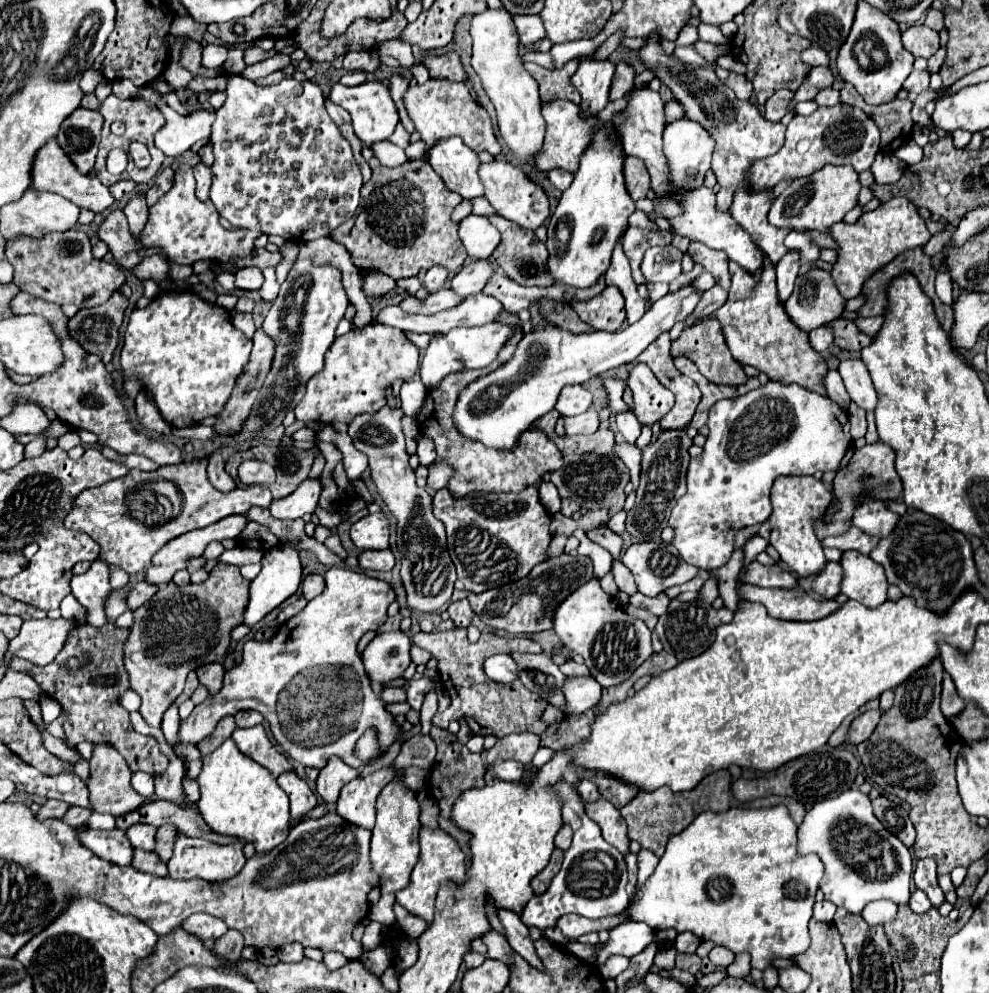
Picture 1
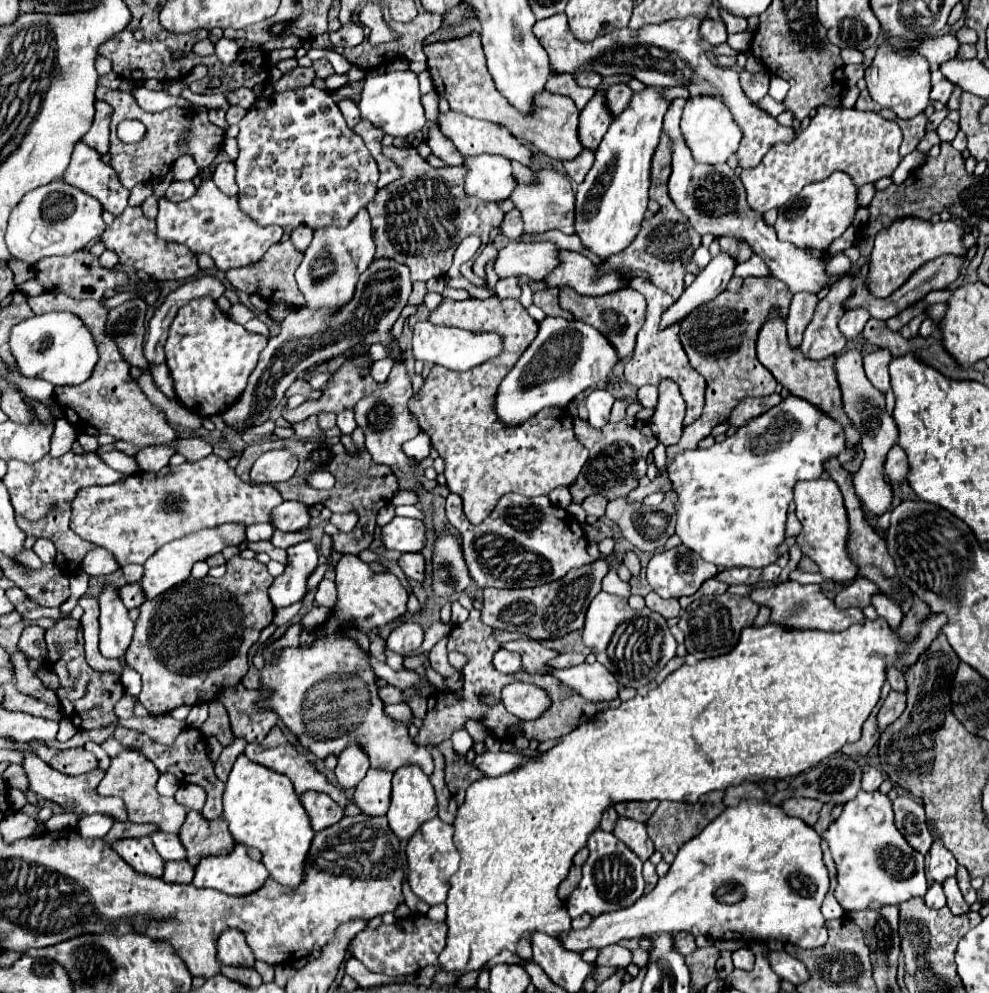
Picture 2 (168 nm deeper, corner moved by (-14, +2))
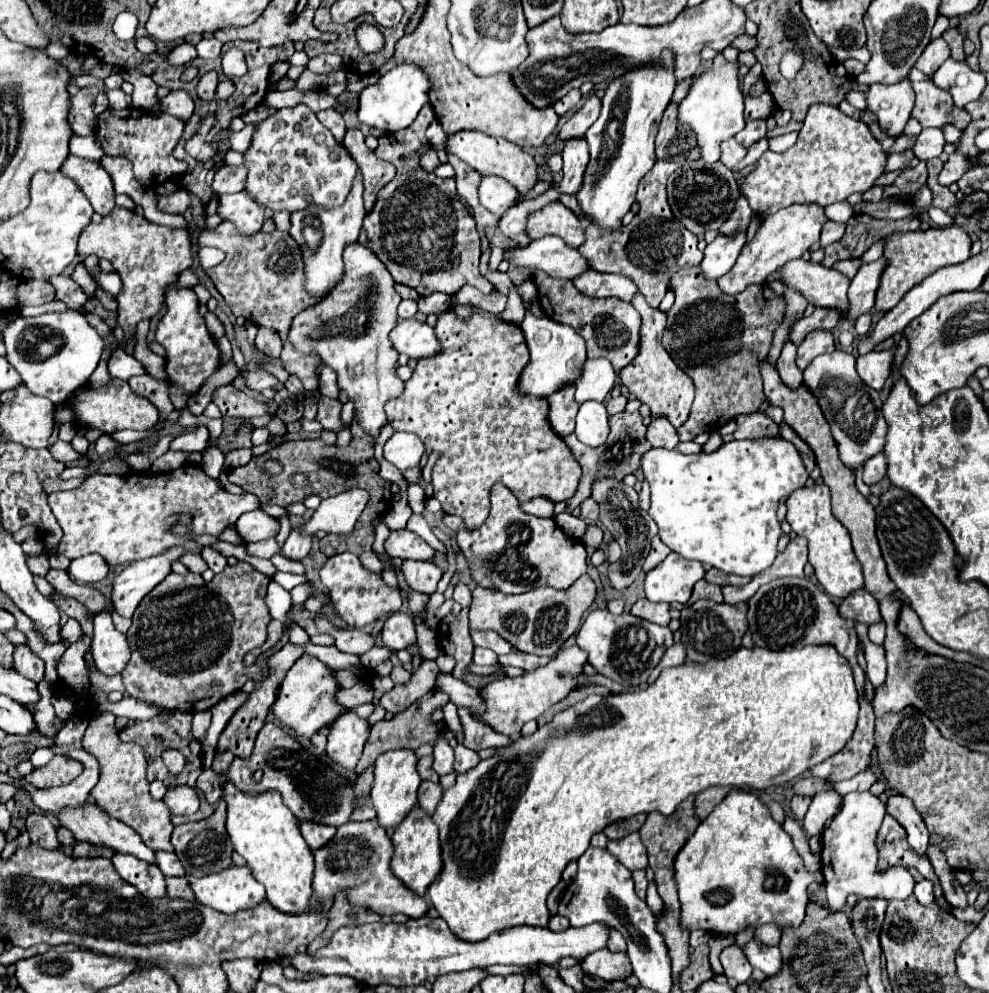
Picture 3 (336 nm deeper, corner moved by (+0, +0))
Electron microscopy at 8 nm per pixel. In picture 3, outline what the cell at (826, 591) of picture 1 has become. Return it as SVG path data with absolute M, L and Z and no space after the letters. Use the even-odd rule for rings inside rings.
M857 590L851 596L847 596L839 604L839 614L843 618L855 620L855 622L863 622L867 626L881 622L879 604L877 604L877 600L867 590Z

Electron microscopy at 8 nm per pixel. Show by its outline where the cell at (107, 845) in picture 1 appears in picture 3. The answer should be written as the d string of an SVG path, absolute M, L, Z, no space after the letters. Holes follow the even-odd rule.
M113 854L111 862L115 870L123 876L123 880L133 884L137 892L141 892L141 896L145 896L147 900L157 900L167 896L165 876L157 866L145 864L143 860L137 860L135 856L127 854Z

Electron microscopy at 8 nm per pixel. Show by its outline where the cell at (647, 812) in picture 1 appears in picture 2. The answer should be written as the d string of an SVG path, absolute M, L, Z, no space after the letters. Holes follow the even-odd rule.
M725 790L705 794L703 798L699 798L699 802L695 802L695 806L687 806L687 802L659 802L655 814L651 814L651 818L647 820L647 834L653 840L655 850L663 854L665 862L673 862L679 846L697 836L713 818L717 818L727 808L723 802L723 794Z

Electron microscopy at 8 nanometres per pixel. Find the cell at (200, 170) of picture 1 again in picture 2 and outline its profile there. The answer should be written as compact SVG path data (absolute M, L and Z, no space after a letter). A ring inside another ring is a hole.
M221 162L217 164L213 172L213 182L221 192L227 196L237 196L237 184L235 184L235 166L233 162Z

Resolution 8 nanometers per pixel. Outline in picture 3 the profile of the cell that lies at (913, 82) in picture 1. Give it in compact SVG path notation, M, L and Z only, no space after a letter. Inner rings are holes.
M931 80L913 82L911 86L915 90L915 106L911 116L917 118L923 128L943 128L947 124L953 124L953 118L949 116L953 100L949 92L937 88Z

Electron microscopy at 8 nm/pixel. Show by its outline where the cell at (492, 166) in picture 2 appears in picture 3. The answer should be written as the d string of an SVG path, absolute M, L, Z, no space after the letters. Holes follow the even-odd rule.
M483 176L479 186L479 200L497 218L501 218L513 204L517 204L519 198L521 194L507 180L501 180L499 176Z

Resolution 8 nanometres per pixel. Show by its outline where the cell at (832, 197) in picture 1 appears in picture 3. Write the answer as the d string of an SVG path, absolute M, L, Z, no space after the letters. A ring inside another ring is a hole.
M793 204L789 208L781 208L779 212L765 216L761 220L761 226L755 232L753 240L749 244L745 244L743 252L739 254L735 266L717 280L719 288L725 294L733 296L733 294L743 292L751 284L765 282L765 278L771 272L775 272L777 268L787 264L789 260L801 258L815 242L819 242L819 232L825 222L827 222L827 218L823 214L823 208L817 204Z

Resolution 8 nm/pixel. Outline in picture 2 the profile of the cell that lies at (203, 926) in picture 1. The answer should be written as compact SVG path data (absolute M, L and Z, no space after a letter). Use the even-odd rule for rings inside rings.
M225 930L217 938L217 958L231 966L253 966L253 952L247 946L241 930Z

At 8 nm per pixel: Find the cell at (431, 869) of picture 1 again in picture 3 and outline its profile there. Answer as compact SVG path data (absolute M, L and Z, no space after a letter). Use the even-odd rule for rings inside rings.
M413 808L413 812L409 812L409 818L405 818L393 832L391 836L395 852L393 852L393 860L391 860L391 870L393 874L407 886L411 888L415 894L423 896L429 888L429 884L437 878L437 874L441 872L441 846L439 846L439 832L437 826L433 824L431 816L423 810L423 808Z

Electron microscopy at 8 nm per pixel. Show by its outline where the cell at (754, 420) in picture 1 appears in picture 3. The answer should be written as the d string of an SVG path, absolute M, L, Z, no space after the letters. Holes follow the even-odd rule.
M783 438L733 440L717 452L681 454L677 450L649 448L641 458L641 470L651 486L649 516L659 526L661 540L687 560L699 560L711 568L737 576L755 576L767 570L777 556L781 526L777 520L779 502L791 492L805 486L809 478L797 448Z

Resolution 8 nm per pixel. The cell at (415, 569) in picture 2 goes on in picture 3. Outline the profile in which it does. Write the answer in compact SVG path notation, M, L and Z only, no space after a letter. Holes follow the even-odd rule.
M405 560L401 566L405 580L411 590L421 592L421 594L435 594L437 582L443 576L443 570L435 566L433 562L417 562L417 560Z

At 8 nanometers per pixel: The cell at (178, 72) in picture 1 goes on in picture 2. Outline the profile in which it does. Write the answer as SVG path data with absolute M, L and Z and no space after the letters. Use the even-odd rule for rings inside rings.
M221 38L215 44L215 54L221 60L221 64L225 64L225 66L229 66L237 58L237 52L239 52L237 44L233 40L229 40L229 38Z

